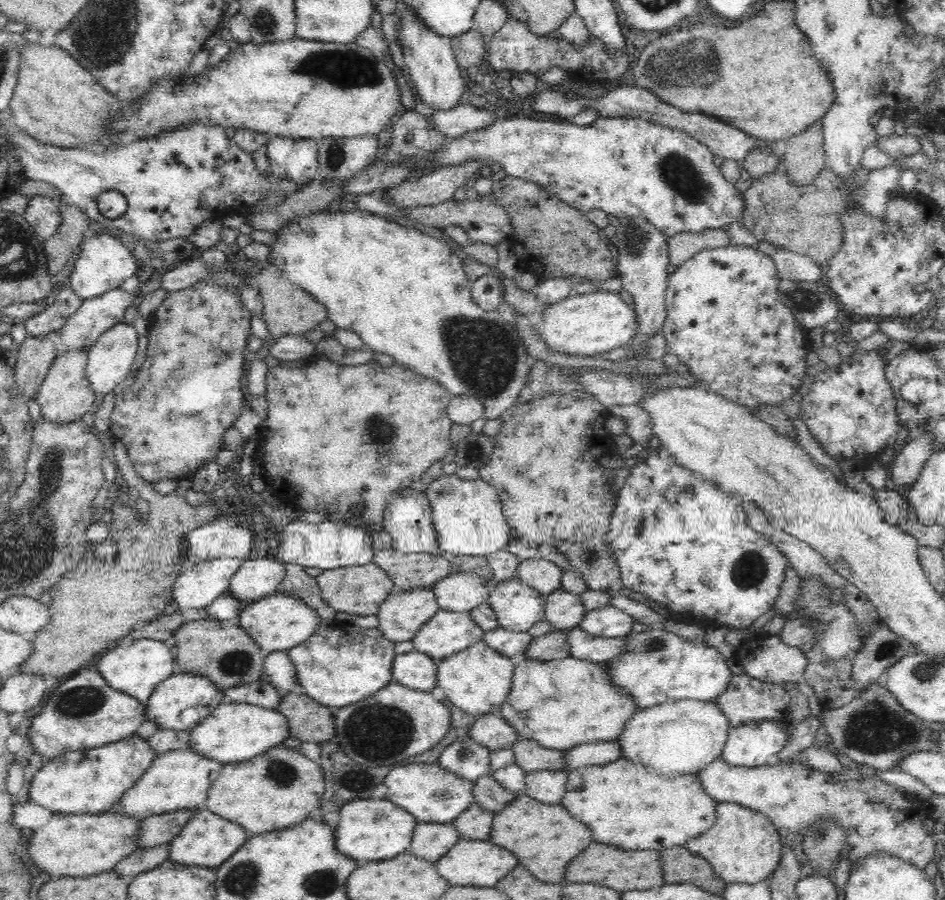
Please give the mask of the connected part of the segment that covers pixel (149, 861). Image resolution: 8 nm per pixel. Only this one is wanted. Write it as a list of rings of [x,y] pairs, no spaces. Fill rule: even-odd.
[[[172,840],[156,844],[156,846],[138,847],[132,854],[121,860],[114,869],[122,876],[134,878],[136,875],[153,869],[170,859],[171,842]]]

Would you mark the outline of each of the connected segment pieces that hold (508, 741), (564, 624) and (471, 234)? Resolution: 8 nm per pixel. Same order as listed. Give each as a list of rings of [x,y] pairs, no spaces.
[[[496,712],[478,717],[471,727],[470,737],[489,746],[492,751],[512,748],[521,739],[516,728],[502,714]]]
[[[562,588],[548,595],[545,619],[551,623],[553,630],[571,631],[581,626],[588,611],[582,596]]]
[[[493,192],[478,194],[474,200],[448,198],[448,200],[442,200],[438,204],[427,207],[414,207],[411,210],[411,216],[424,225],[433,224],[439,228],[446,228],[451,225],[460,226],[466,231],[469,240],[488,243],[495,247],[500,243],[508,243],[508,238],[513,236],[515,229],[510,212],[504,210],[503,204],[497,201],[497,196]]]

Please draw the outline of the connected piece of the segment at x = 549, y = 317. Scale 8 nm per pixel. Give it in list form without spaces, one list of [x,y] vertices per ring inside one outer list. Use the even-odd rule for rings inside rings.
[[[599,290],[588,294],[575,294],[549,305],[539,327],[543,338],[553,351],[573,355],[596,355],[618,346],[624,347],[639,335],[640,321],[636,311],[618,292]]]

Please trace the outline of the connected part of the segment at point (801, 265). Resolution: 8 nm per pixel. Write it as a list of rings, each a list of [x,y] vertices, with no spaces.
[[[761,243],[761,248],[765,255],[773,259],[779,278],[811,283],[816,283],[822,278],[822,267],[814,264],[810,258],[793,252],[776,251],[766,243]]]

